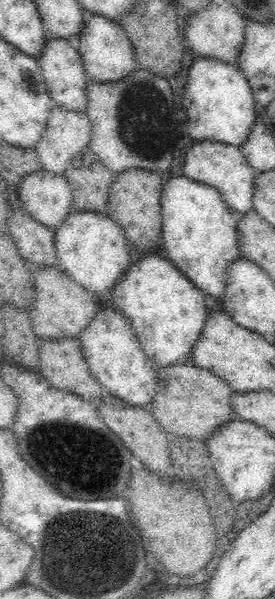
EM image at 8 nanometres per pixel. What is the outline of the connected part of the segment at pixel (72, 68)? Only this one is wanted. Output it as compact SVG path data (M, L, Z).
M48 37L37 62L44 76L48 94L55 105L68 111L86 112L88 107L86 89L88 89L90 80L86 75L80 52L71 47L66 39Z

